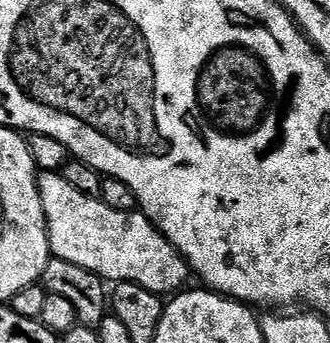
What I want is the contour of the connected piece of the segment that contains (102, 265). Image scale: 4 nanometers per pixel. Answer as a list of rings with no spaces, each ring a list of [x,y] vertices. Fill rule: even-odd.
[[[60,172],[39,173],[38,187],[40,200],[44,204],[50,252],[53,257],[68,260],[68,264],[80,264],[80,268],[88,268],[88,272],[99,274],[107,283],[140,284],[140,288],[148,288],[148,292],[159,296],[173,295],[189,283],[186,281],[192,278],[190,265],[180,256],[177,248],[138,210],[116,212],[116,208],[108,208],[108,204],[104,204],[101,198],[84,196],[84,192],[72,188],[72,184],[68,184],[68,180],[64,180]]]

